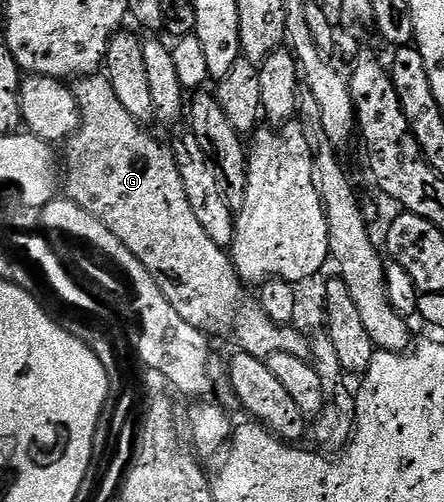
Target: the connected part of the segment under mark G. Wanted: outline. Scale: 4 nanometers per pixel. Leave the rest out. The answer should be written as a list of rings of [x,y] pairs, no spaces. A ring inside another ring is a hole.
[[[96,72],[80,77],[74,83],[73,89],[75,91],[75,99],[79,105],[79,127],[65,143],[65,149],[67,149],[67,166],[65,162],[65,182],[67,178],[66,197],[71,198],[77,204],[81,204],[81,208],[93,212],[93,216],[97,216],[97,220],[101,220],[101,224],[105,224],[105,228],[109,228],[109,232],[113,232],[113,236],[117,236],[117,240],[121,240],[121,244],[125,244],[125,248],[129,248],[129,252],[133,252],[133,256],[137,256],[137,260],[141,260],[141,264],[145,264],[149,276],[153,276],[153,280],[157,284],[157,288],[161,288],[165,300],[169,300],[169,304],[173,304],[173,308],[177,308],[177,316],[181,316],[181,320],[185,320],[185,324],[193,324],[193,328],[204,332],[216,330],[219,334],[225,333],[226,330],[232,330],[235,333],[236,340],[239,341],[238,349],[249,356],[257,356],[265,360],[271,354],[289,352],[289,356],[307,358],[309,354],[308,335],[305,336],[301,331],[294,330],[296,328],[294,325],[282,326],[273,320],[269,320],[269,316],[265,316],[261,304],[252,295],[251,298],[247,295],[248,287],[243,279],[239,277],[239,273],[236,272],[235,265],[231,262],[230,253],[224,247],[218,246],[209,236],[209,232],[205,232],[205,228],[201,228],[201,223],[197,221],[197,216],[189,204],[189,196],[185,196],[185,188],[181,182],[179,165],[175,159],[175,153],[171,151],[170,145],[164,144],[162,146],[147,131],[148,127],[144,123],[138,122],[129,112],[129,108],[125,108],[121,104],[121,100],[117,100],[117,92],[113,92],[113,84],[109,84],[106,73]]]

